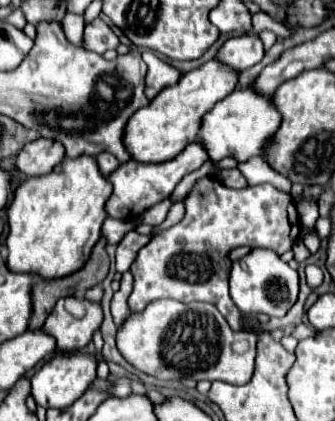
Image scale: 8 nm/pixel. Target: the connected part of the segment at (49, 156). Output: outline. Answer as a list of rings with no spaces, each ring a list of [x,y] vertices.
[[[38,138],[26,144],[16,160],[18,170],[26,176],[40,176],[54,170],[54,166],[64,158],[64,146],[58,140]]]

